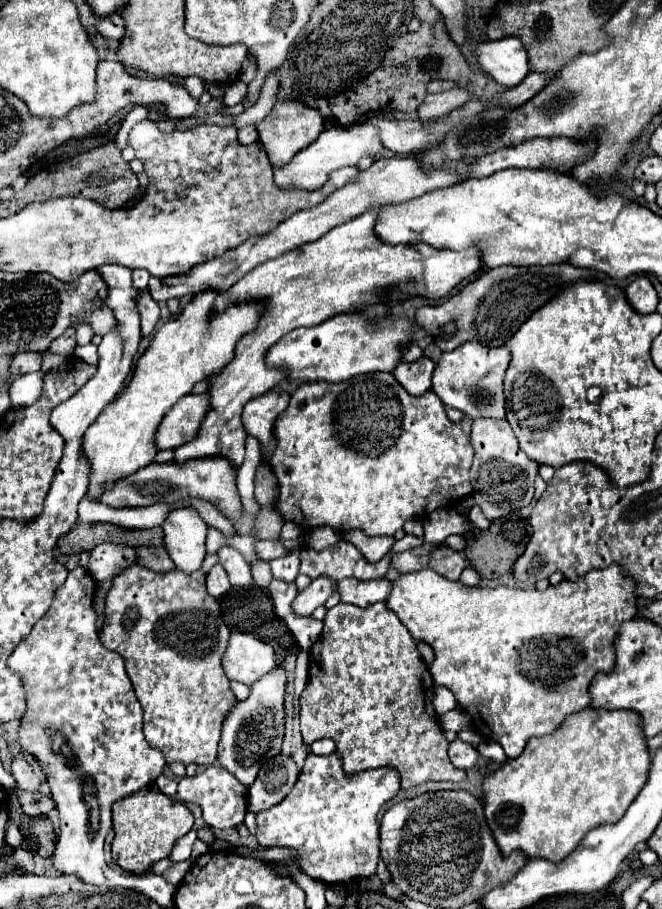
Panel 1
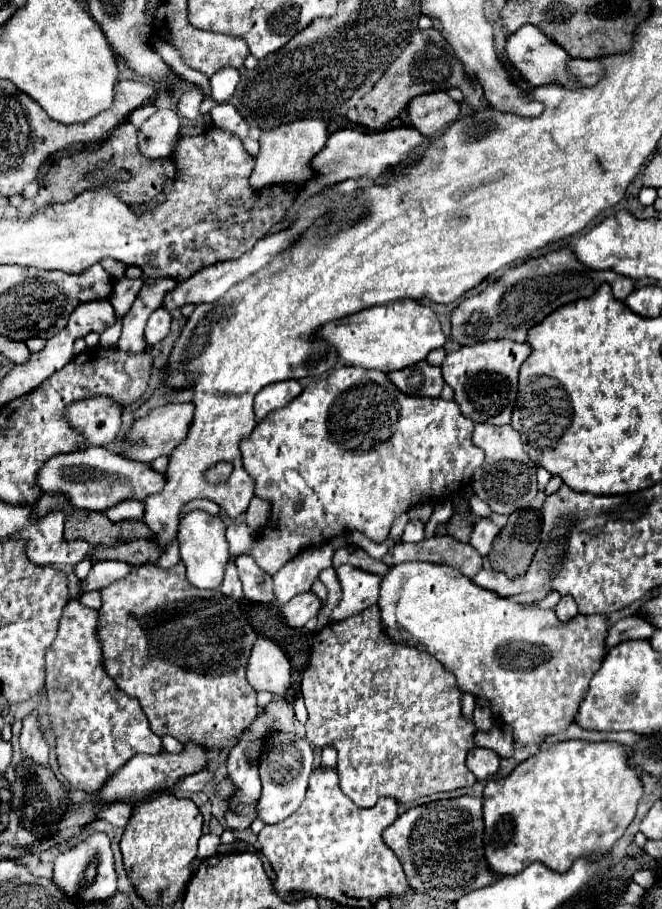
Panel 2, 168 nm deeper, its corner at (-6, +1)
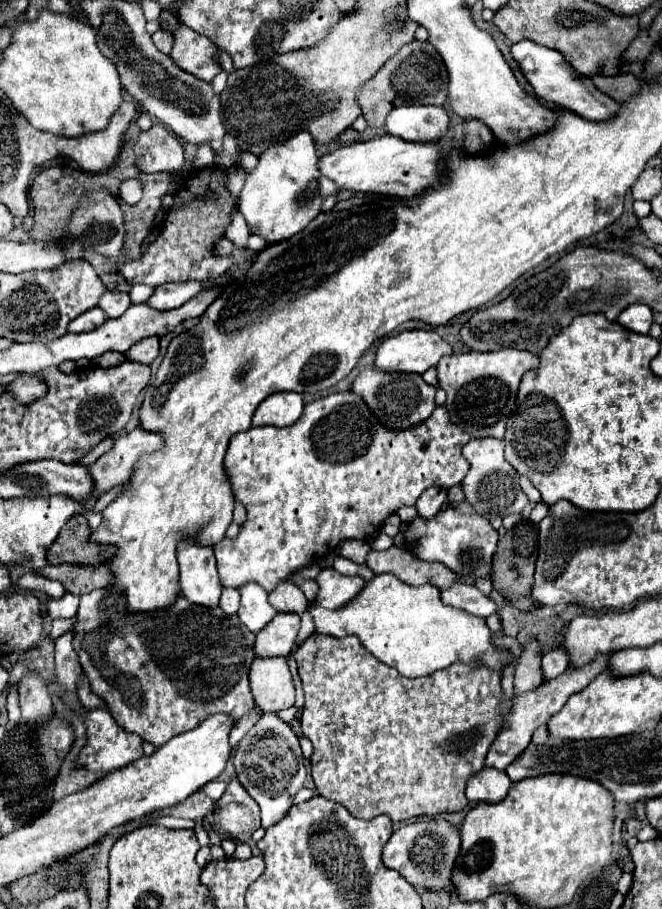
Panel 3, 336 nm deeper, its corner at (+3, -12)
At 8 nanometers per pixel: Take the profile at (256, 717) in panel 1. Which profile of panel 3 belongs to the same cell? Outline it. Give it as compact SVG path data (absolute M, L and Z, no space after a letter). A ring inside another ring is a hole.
M232 778L232 780L230 780L226 792L222 794L222 798L220 798L218 804L216 804L216 812L218 812L222 806L230 804L230 802L238 802L238 804L244 804L244 806L252 808L254 828L260 828L260 810L258 810L258 804L256 804L248 794L246 794L246 790L244 790L244 786L238 782L238 778Z

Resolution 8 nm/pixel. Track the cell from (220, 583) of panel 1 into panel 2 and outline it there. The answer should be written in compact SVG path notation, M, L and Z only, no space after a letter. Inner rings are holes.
M229 561L229 565L227 565L225 579L223 579L223 585L221 585L221 593L227 595L227 597L233 597L233 599L241 599L243 597L241 581L239 581L239 575L237 575L237 569L235 569L233 561Z

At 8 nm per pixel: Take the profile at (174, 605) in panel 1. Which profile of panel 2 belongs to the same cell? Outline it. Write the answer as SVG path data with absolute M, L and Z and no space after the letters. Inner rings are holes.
M177 563L175 567L171 569L159 569L159 567L153 567L153 565L141 565L143 569L133 569L127 577L119 579L119 581L113 581L111 585L103 587L101 589L101 609L99 609L99 623L97 623L97 637L99 637L99 643L101 643L101 649L103 649L103 667L107 671L107 675L117 683L117 687L127 693L129 697L135 697L139 703L141 703L141 709L143 713L147 715L149 719L149 725L153 729L155 735L163 737L163 735L173 735L175 739L179 741L197 741L201 745L205 745L207 749L221 749L221 747L227 747L229 743L233 743L241 733L243 729L247 729L247 725L251 725L251 721L259 715L259 705L257 705L257 691L249 685L247 677L245 677L245 671L247 671L247 661L249 661L249 655L251 655L251 649L253 649L253 643L257 639L257 633L255 629L249 625L249 621L245 619L243 611L241 611L241 605L231 599L231 597L223 597L223 593L219 589L197 589L193 587L187 577L185 577L185 565L183 563ZM149 615L159 615L157 621L153 623L153 627L147 625L147 617ZM165 649L165 653L161 655L161 659L157 655L151 655L151 651L161 651Z

